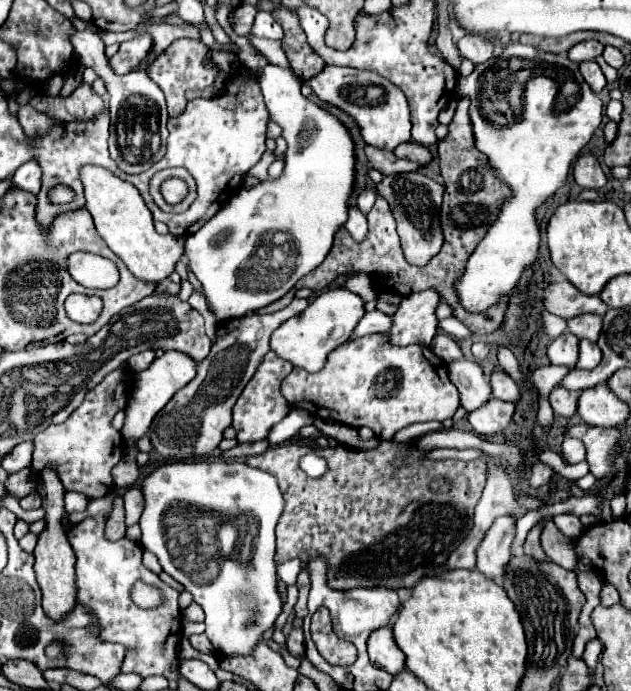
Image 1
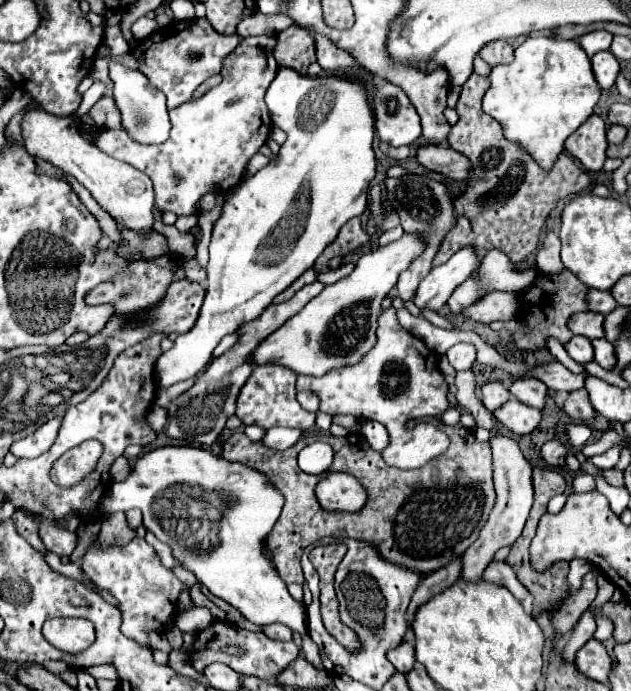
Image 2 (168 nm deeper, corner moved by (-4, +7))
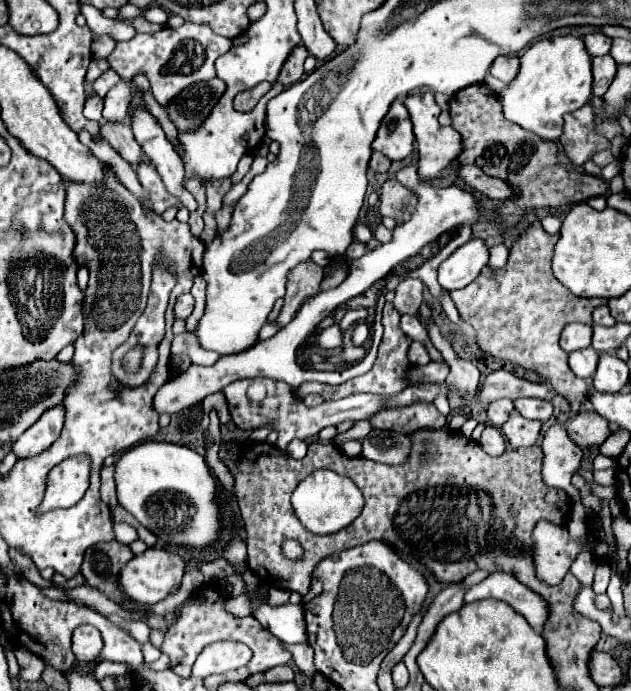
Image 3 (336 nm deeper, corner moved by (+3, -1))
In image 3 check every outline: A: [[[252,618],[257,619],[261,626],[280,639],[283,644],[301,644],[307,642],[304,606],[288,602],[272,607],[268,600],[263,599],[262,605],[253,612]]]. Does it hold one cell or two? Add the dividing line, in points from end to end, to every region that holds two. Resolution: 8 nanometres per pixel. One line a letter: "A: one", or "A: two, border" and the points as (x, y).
A: one

